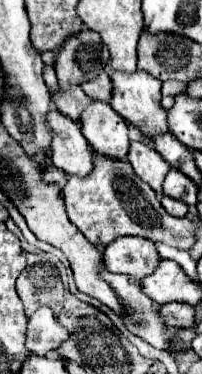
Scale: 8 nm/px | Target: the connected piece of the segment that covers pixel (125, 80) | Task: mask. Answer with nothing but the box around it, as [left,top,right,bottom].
[107,66,169,138]

